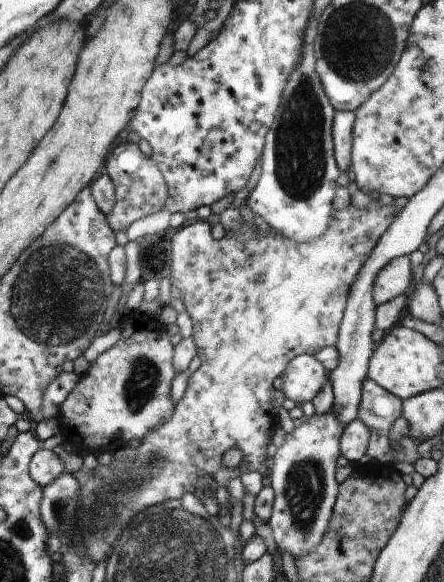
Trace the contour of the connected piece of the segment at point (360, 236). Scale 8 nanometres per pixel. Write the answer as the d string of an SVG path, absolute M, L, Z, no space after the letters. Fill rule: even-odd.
M350 204L346 209L342 211L335 211L333 213L333 221L329 223L329 229L325 229L325 233L321 237L315 237L313 241L307 241L307 243L295 243L291 239L285 239L280 233L277 233L265 229L261 231L260 228L255 229L247 223L241 223L241 229L239 231L229 231L222 239L215 240L211 236L211 226L205 219L202 219L198 223L191 223L186 227L180 226L172 237L172 264L170 269L170 278L172 284L179 289L185 309L191 316L193 323L193 334L195 345L197 347L199 359L201 359L201 365L192 373L188 379L187 389L183 399L176 403L176 409L172 413L172 417L169 421L165 421L165 424L157 429L153 429L152 433L147 433L147 437L141 439L140 445L137 447L138 452L133 458L119 457L113 459L108 466L99 465L97 468L91 471L87 478L81 483L81 491L79 491L79 511L73 513L71 533L77 533L79 538L76 544L71 535L71 549L75 548L75 551L83 553L85 557L89 557L95 565L98 565L101 561L107 561L109 555L113 553L113 545L119 543L121 532L127 523L133 519L133 515L137 517L137 513L144 509L159 505L167 500L179 499L184 493L195 493L195 491L210 488L208 479L211 479L217 483L218 487L227 487L227 484L231 479L239 479L245 471L255 471L266 477L265 471L267 471L267 431L271 432L271 425L273 425L273 417L271 415L271 389L273 389L273 381L284 375L283 371L287 371L289 359L295 359L300 355L314 355L319 353L324 347L334 346L337 343L337 329L339 329L339 321L344 319L345 308L348 307L349 301L349 287L352 287L351 283L356 283L357 276L360 275L361 268L364 267L364 261L368 260L368 257L376 249L376 245L380 241L380 237L391 227L393 220L397 217L396 206L381 207L381 205L369 205L369 207L363 207L359 209L353 204ZM229 449L239 449L243 453L243 465L235 467L235 469L229 469L227 465L223 465L223 455L229 451Z

